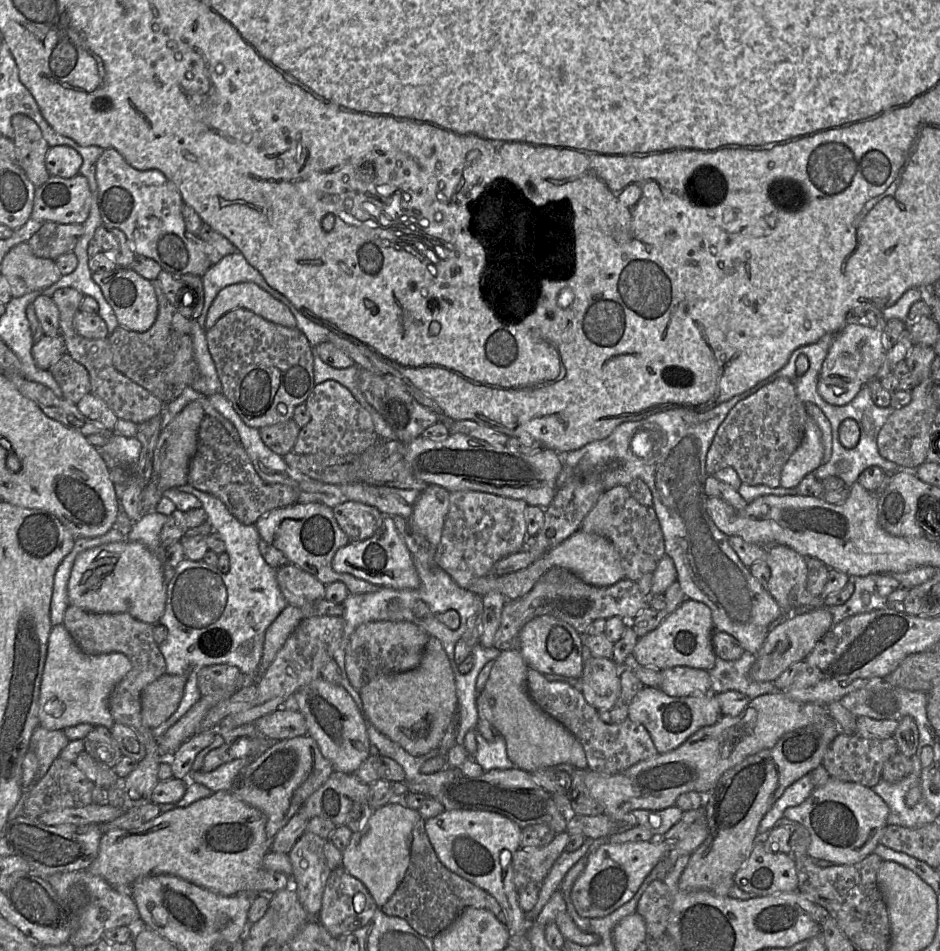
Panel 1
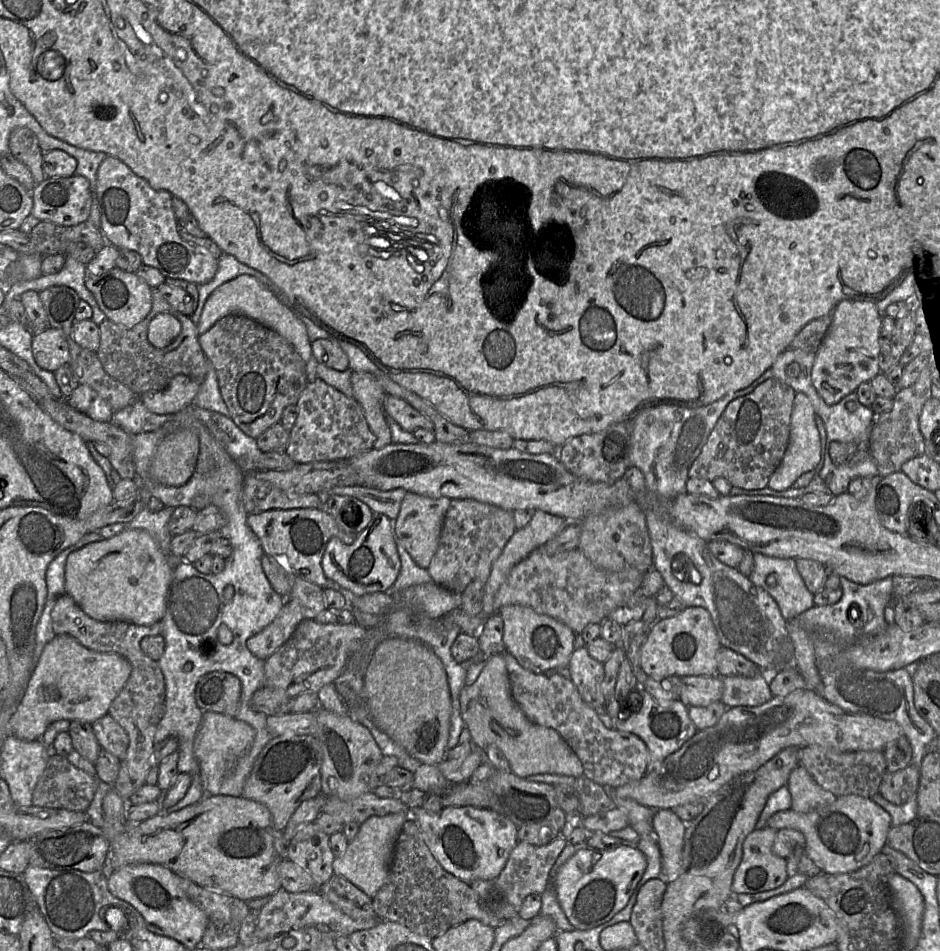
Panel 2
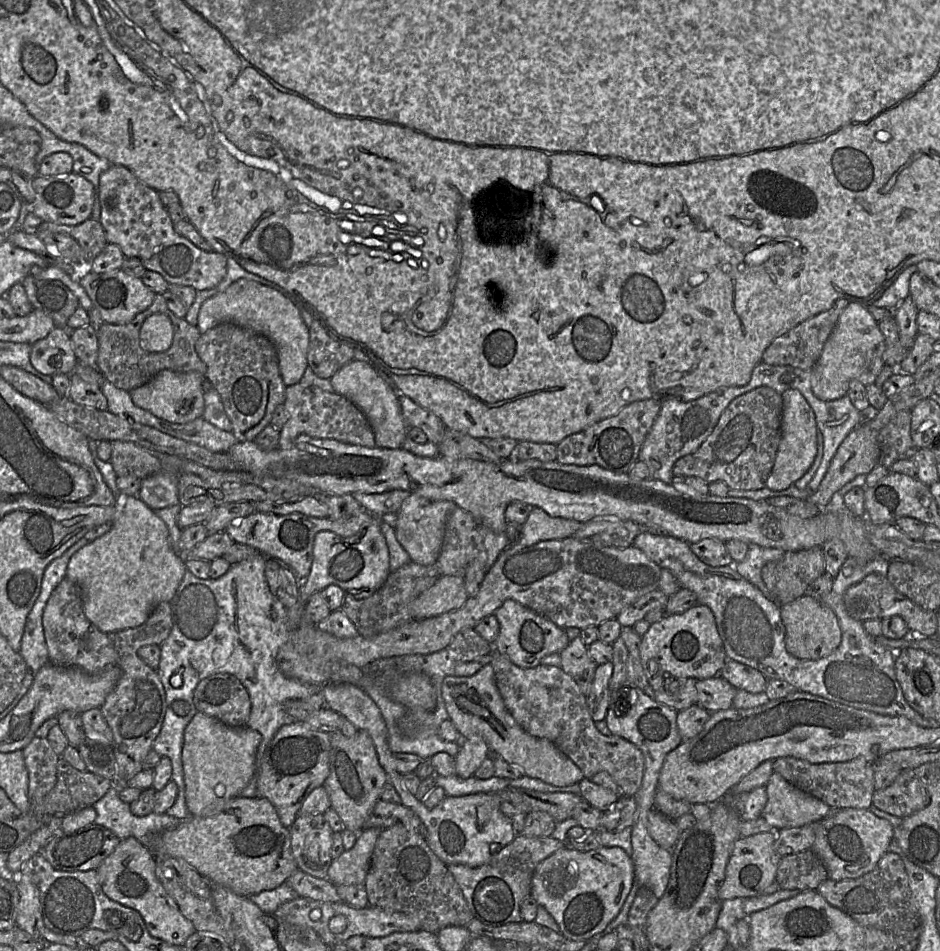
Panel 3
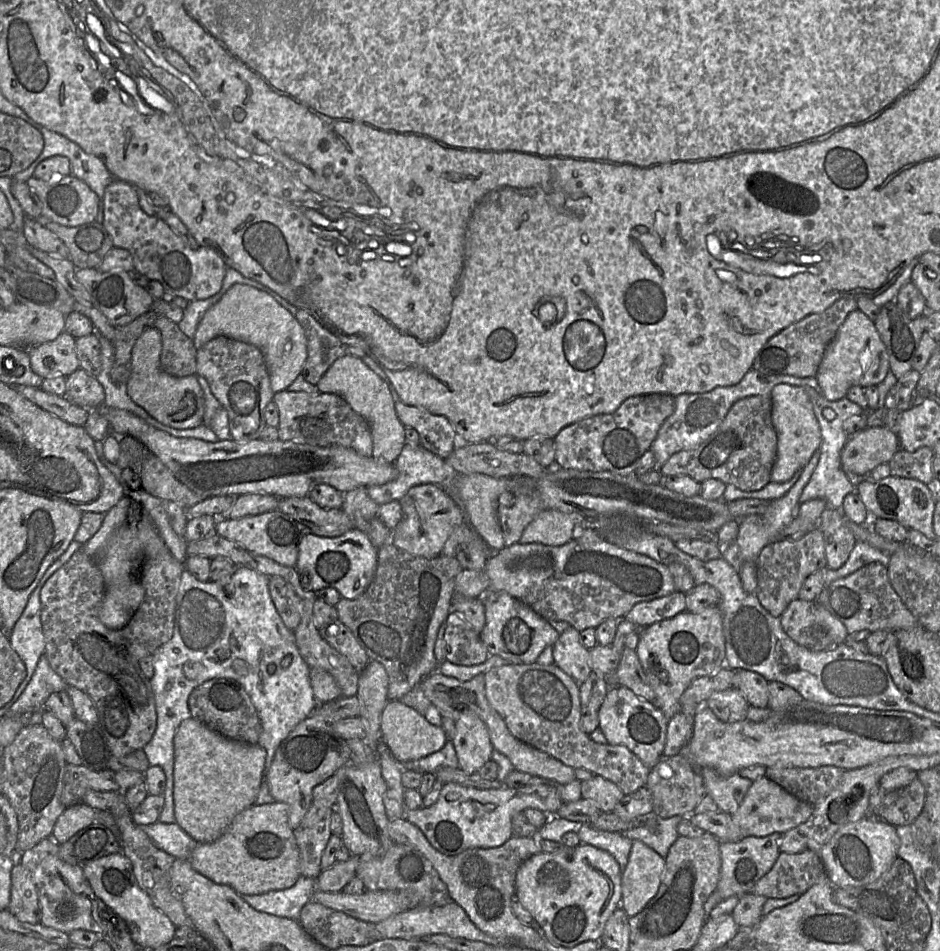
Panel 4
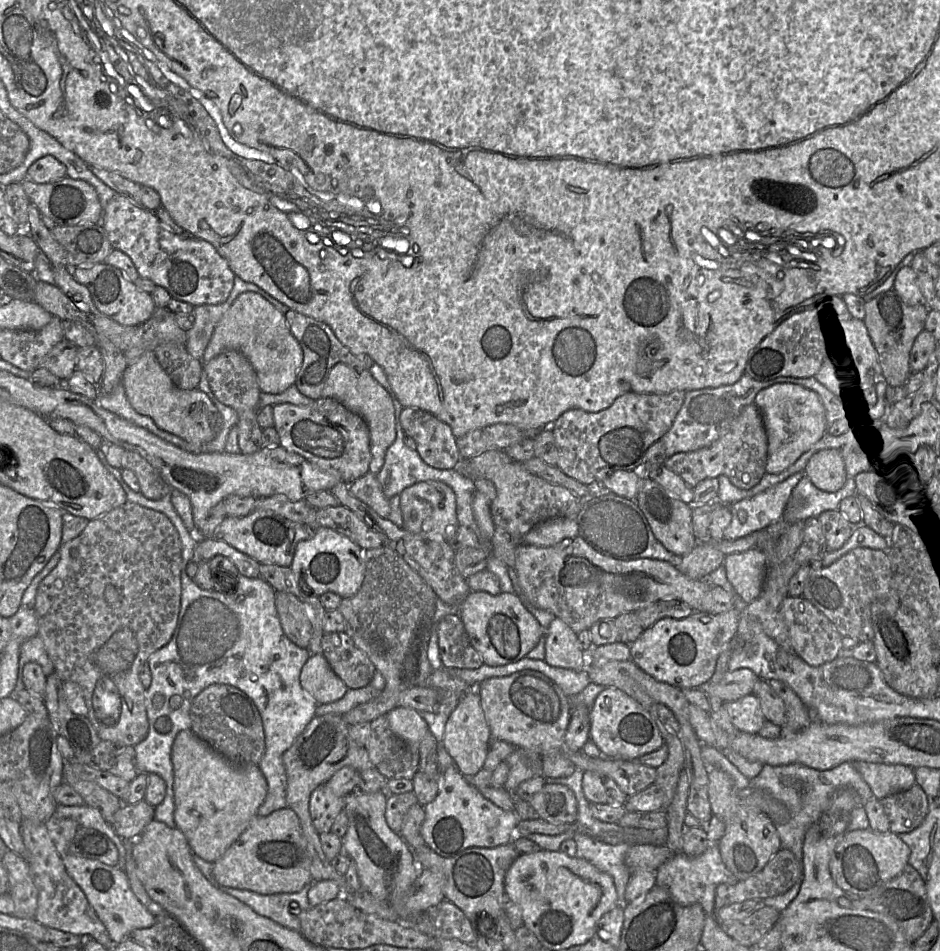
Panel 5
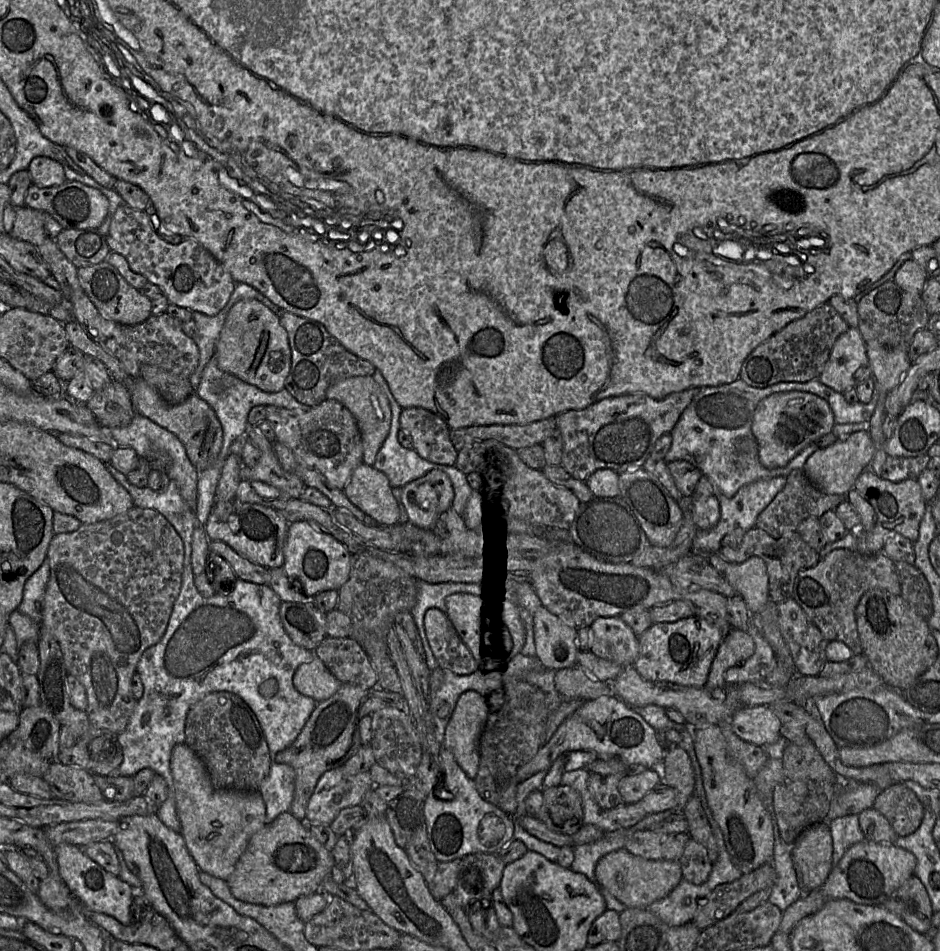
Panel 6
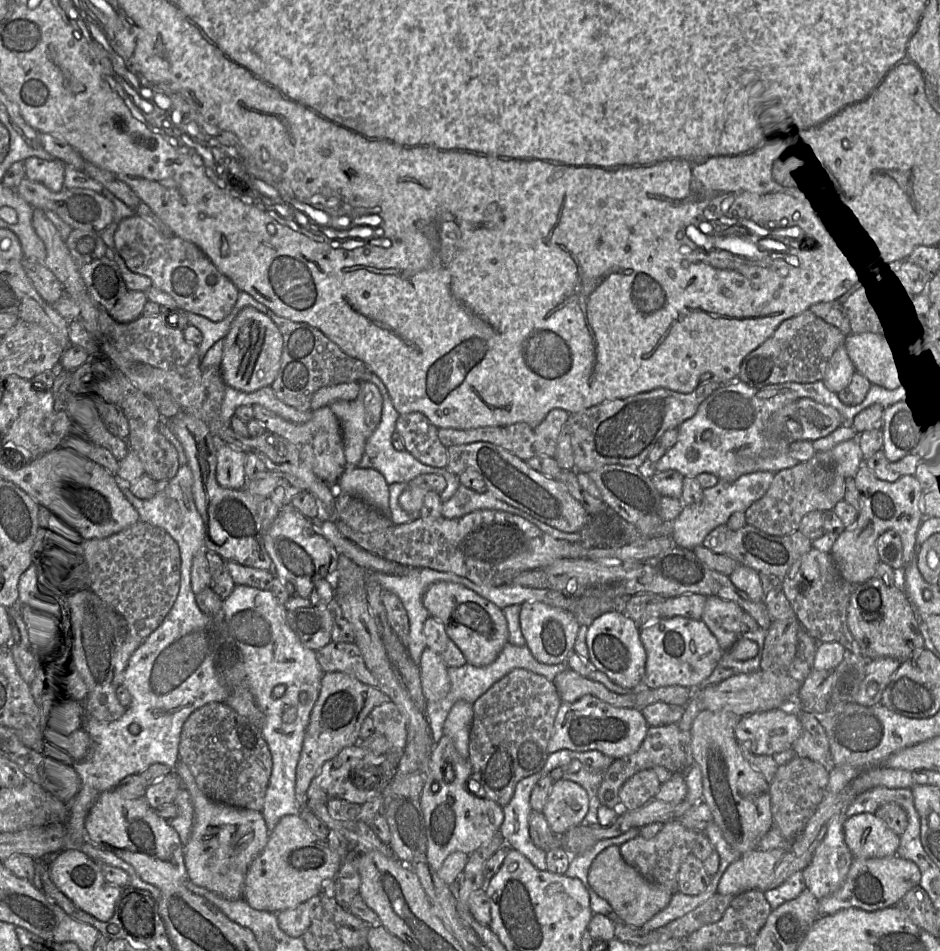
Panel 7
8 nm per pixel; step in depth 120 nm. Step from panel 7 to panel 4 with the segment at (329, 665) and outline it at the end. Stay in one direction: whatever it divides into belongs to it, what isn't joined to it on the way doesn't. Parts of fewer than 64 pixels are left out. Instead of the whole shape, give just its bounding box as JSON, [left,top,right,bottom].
[319,619,370,674]

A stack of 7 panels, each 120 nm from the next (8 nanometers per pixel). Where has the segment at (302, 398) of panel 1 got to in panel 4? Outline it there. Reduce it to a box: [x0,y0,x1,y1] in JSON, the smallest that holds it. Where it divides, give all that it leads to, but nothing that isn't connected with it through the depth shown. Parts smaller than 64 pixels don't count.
[196,336,274,439]

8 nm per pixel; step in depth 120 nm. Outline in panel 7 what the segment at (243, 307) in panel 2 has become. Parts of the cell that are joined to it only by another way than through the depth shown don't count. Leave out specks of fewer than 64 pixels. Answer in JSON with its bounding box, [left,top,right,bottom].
[220,306,283,393]

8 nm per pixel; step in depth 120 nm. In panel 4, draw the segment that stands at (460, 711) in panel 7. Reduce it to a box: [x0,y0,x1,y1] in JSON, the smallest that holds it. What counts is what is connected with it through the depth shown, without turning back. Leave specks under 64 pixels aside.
[452,715,494,774]

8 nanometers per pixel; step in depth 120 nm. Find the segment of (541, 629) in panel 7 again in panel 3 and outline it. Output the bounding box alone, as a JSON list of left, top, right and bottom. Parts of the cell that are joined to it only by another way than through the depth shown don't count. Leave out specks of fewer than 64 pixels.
[559,637,597,697]

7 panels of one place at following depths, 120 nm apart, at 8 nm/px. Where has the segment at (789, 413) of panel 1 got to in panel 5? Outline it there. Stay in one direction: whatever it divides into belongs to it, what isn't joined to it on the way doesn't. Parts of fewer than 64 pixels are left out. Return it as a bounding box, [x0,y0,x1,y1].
[664,403,768,490]

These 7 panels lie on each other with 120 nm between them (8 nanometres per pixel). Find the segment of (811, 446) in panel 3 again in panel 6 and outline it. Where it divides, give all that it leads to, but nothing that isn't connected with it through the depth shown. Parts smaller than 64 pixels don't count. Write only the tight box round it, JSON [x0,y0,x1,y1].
[752,391,834,469]

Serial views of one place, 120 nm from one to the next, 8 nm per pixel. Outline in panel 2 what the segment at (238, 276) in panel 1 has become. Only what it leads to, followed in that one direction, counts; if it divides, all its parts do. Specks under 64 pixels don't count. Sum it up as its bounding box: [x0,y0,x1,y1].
[198,254,275,299]

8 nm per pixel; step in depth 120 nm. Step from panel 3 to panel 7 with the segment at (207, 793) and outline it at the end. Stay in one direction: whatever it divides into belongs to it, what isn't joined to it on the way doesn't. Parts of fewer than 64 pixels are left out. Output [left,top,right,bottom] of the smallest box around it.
[173,760,269,900]

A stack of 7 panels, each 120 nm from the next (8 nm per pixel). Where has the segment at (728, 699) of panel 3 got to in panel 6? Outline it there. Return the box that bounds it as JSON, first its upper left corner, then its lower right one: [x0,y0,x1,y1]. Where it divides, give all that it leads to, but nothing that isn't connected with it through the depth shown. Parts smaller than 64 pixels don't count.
[731,706,781,747]

